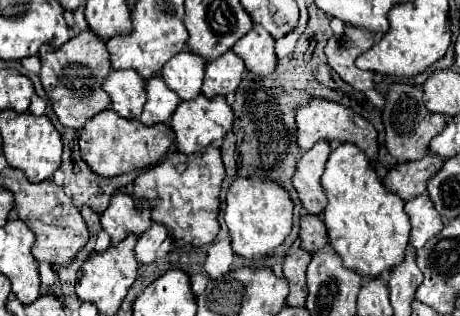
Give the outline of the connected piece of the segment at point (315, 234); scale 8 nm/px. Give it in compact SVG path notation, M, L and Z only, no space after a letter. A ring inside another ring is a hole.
M315 214L301 216L299 238L301 238L301 246L311 254L327 246L327 226L323 226L321 216L315 216Z

